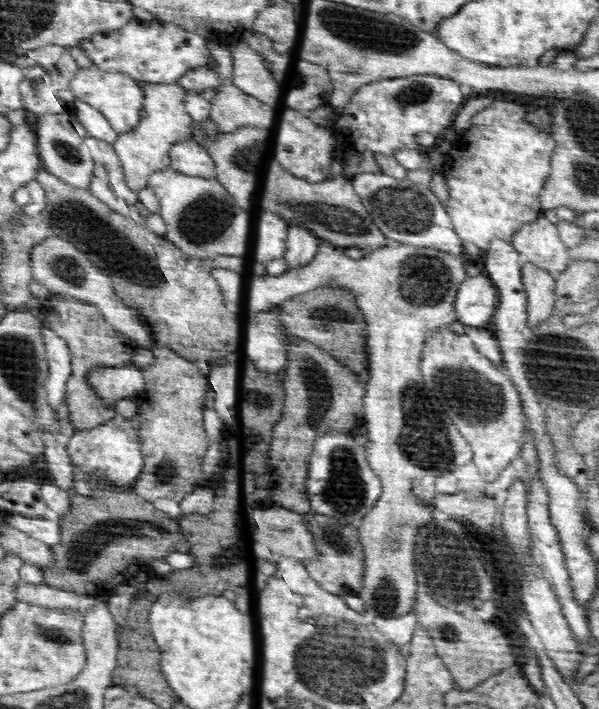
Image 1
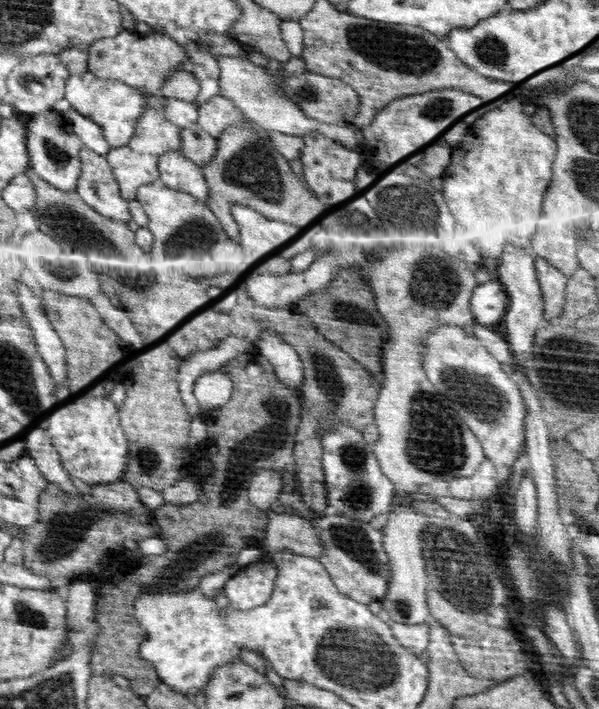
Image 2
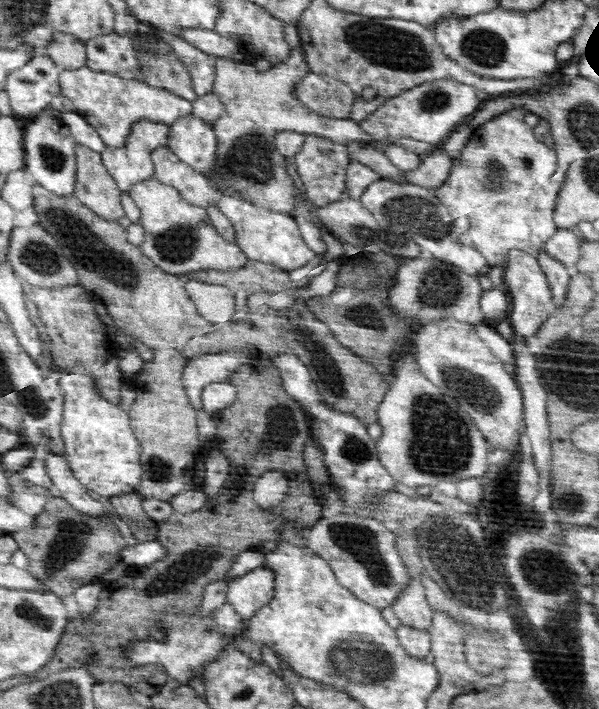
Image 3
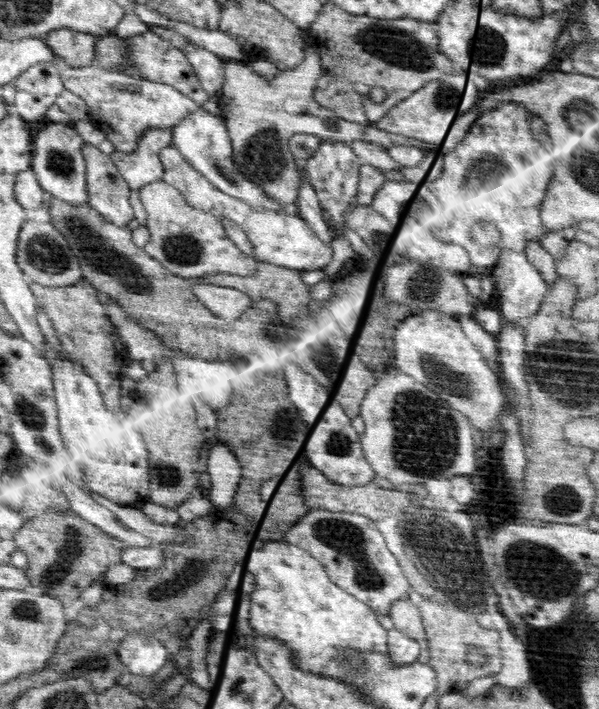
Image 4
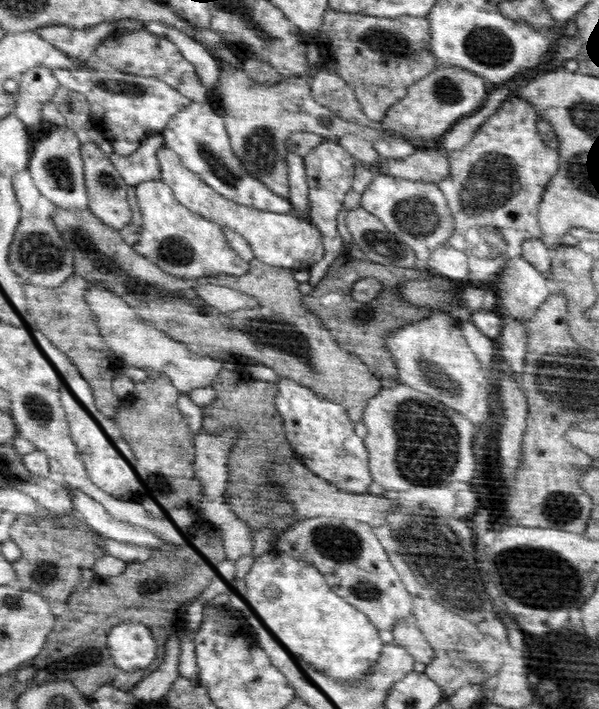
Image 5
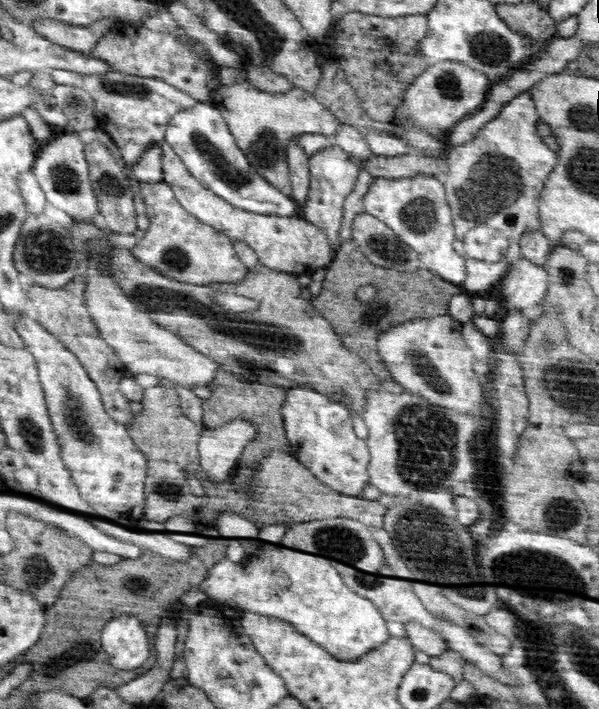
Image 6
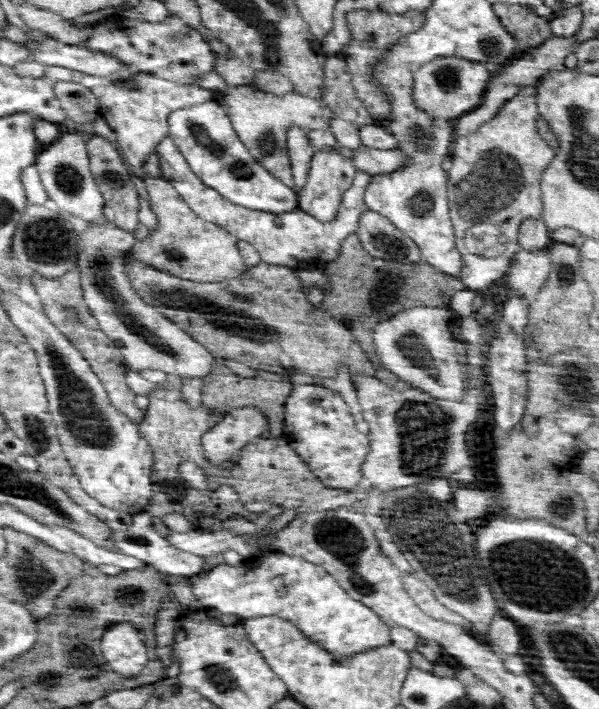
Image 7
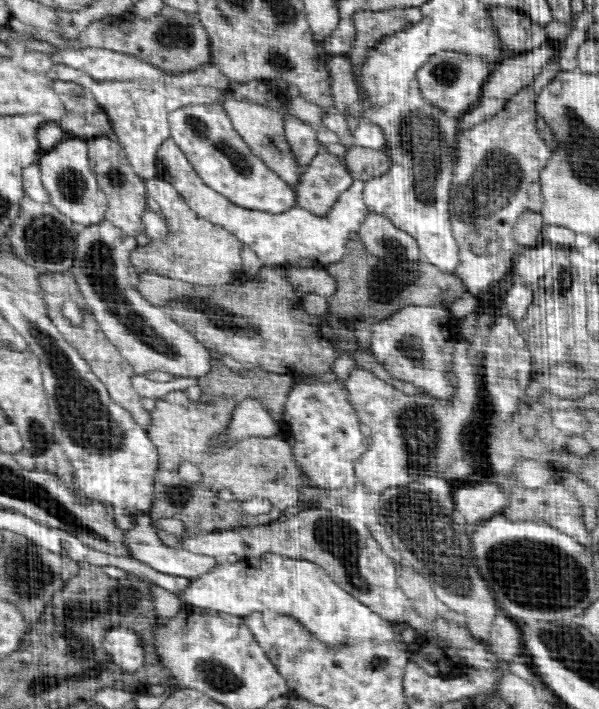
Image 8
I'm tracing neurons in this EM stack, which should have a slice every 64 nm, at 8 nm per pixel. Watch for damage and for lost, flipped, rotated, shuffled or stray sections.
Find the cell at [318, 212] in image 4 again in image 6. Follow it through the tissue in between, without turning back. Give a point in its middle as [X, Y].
[299, 163]

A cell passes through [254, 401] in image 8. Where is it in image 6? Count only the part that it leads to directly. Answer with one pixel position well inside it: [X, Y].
[220, 449]

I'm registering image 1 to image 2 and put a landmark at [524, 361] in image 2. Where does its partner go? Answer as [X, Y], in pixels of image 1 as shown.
[513, 357]

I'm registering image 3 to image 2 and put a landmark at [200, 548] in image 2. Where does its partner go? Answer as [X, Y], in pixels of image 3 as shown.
[206, 550]

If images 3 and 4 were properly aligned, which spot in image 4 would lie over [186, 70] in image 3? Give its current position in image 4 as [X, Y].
[194, 71]

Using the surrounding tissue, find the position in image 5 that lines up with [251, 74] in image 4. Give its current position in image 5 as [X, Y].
[246, 72]

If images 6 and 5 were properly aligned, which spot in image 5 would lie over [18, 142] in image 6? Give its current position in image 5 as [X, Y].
[14, 142]

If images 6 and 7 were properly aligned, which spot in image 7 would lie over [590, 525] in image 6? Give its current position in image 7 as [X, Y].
[591, 516]

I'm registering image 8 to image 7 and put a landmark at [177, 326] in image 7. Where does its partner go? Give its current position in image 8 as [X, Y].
[177, 326]

